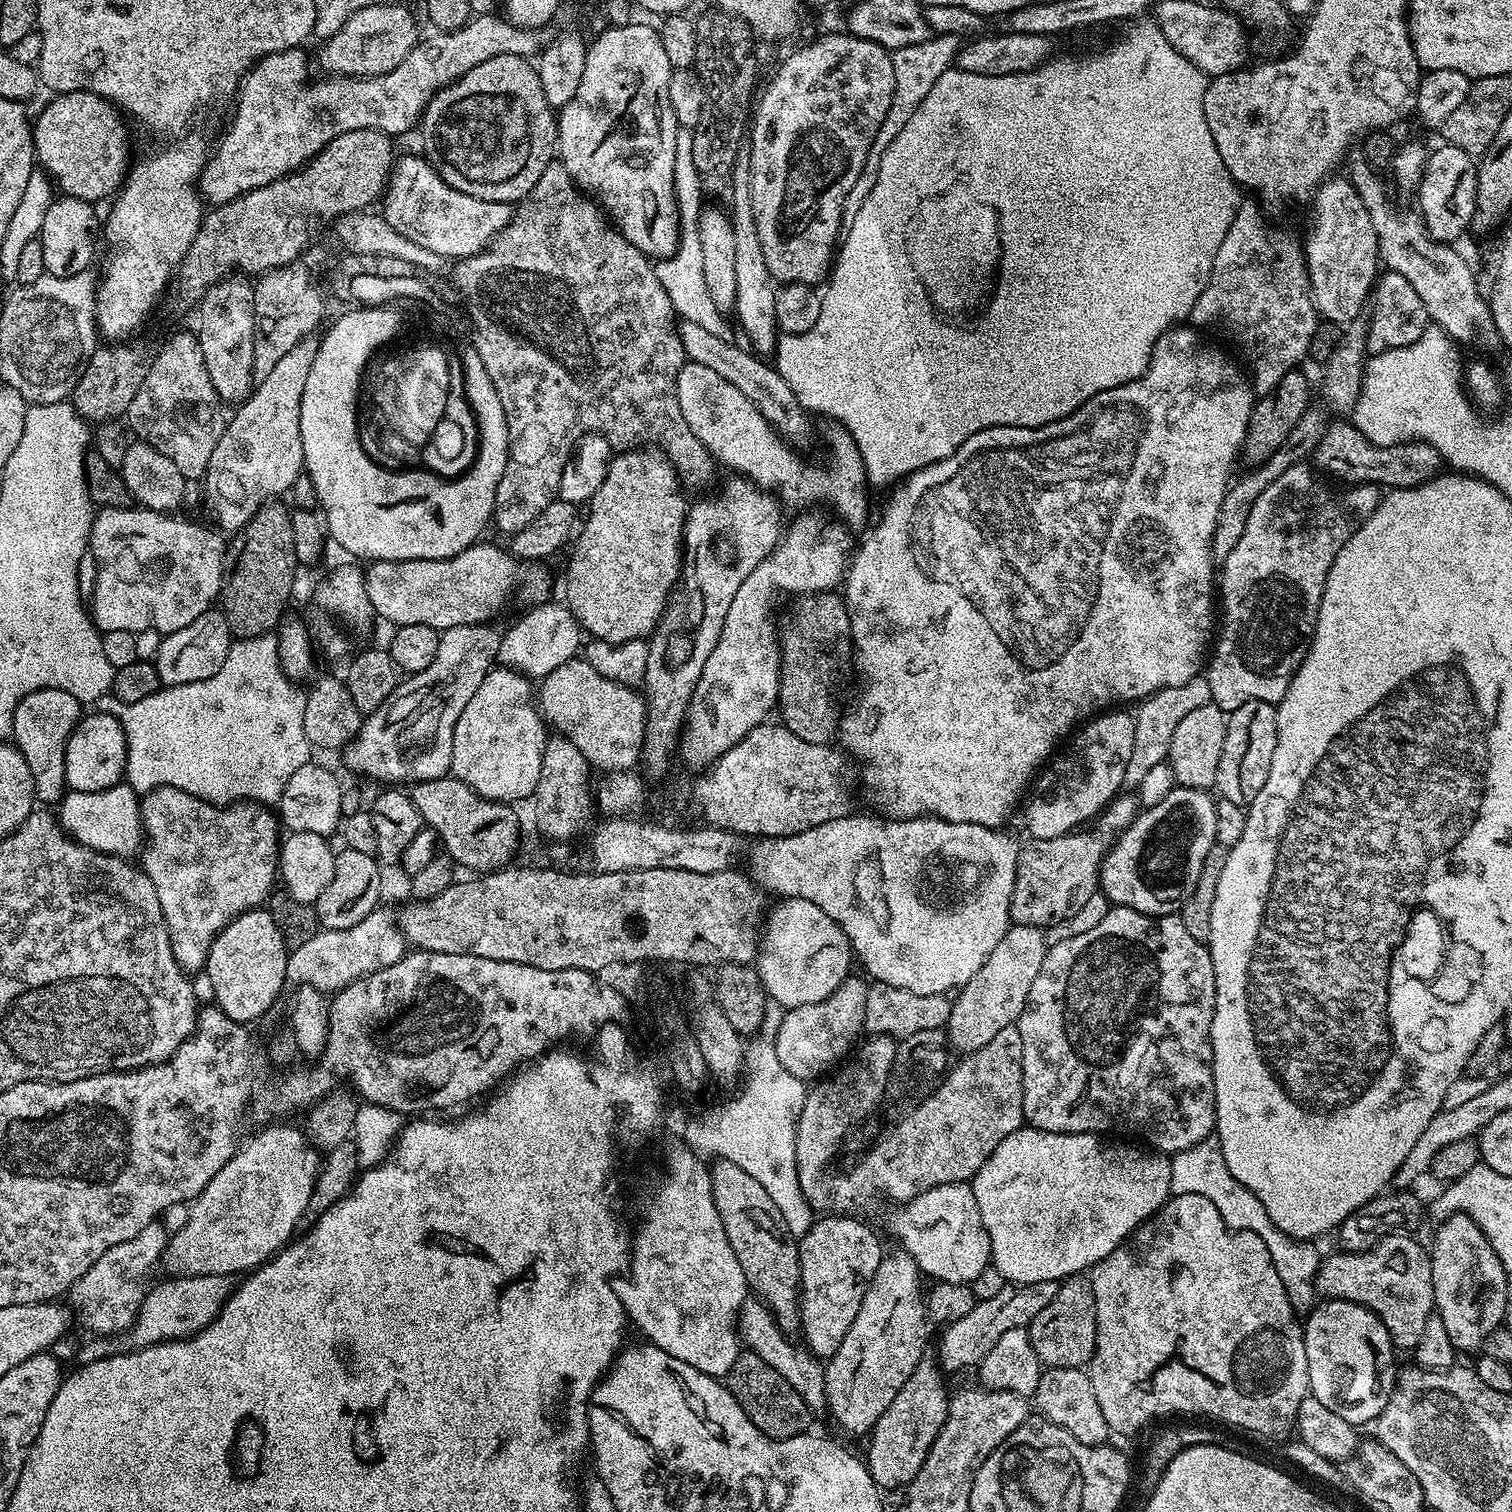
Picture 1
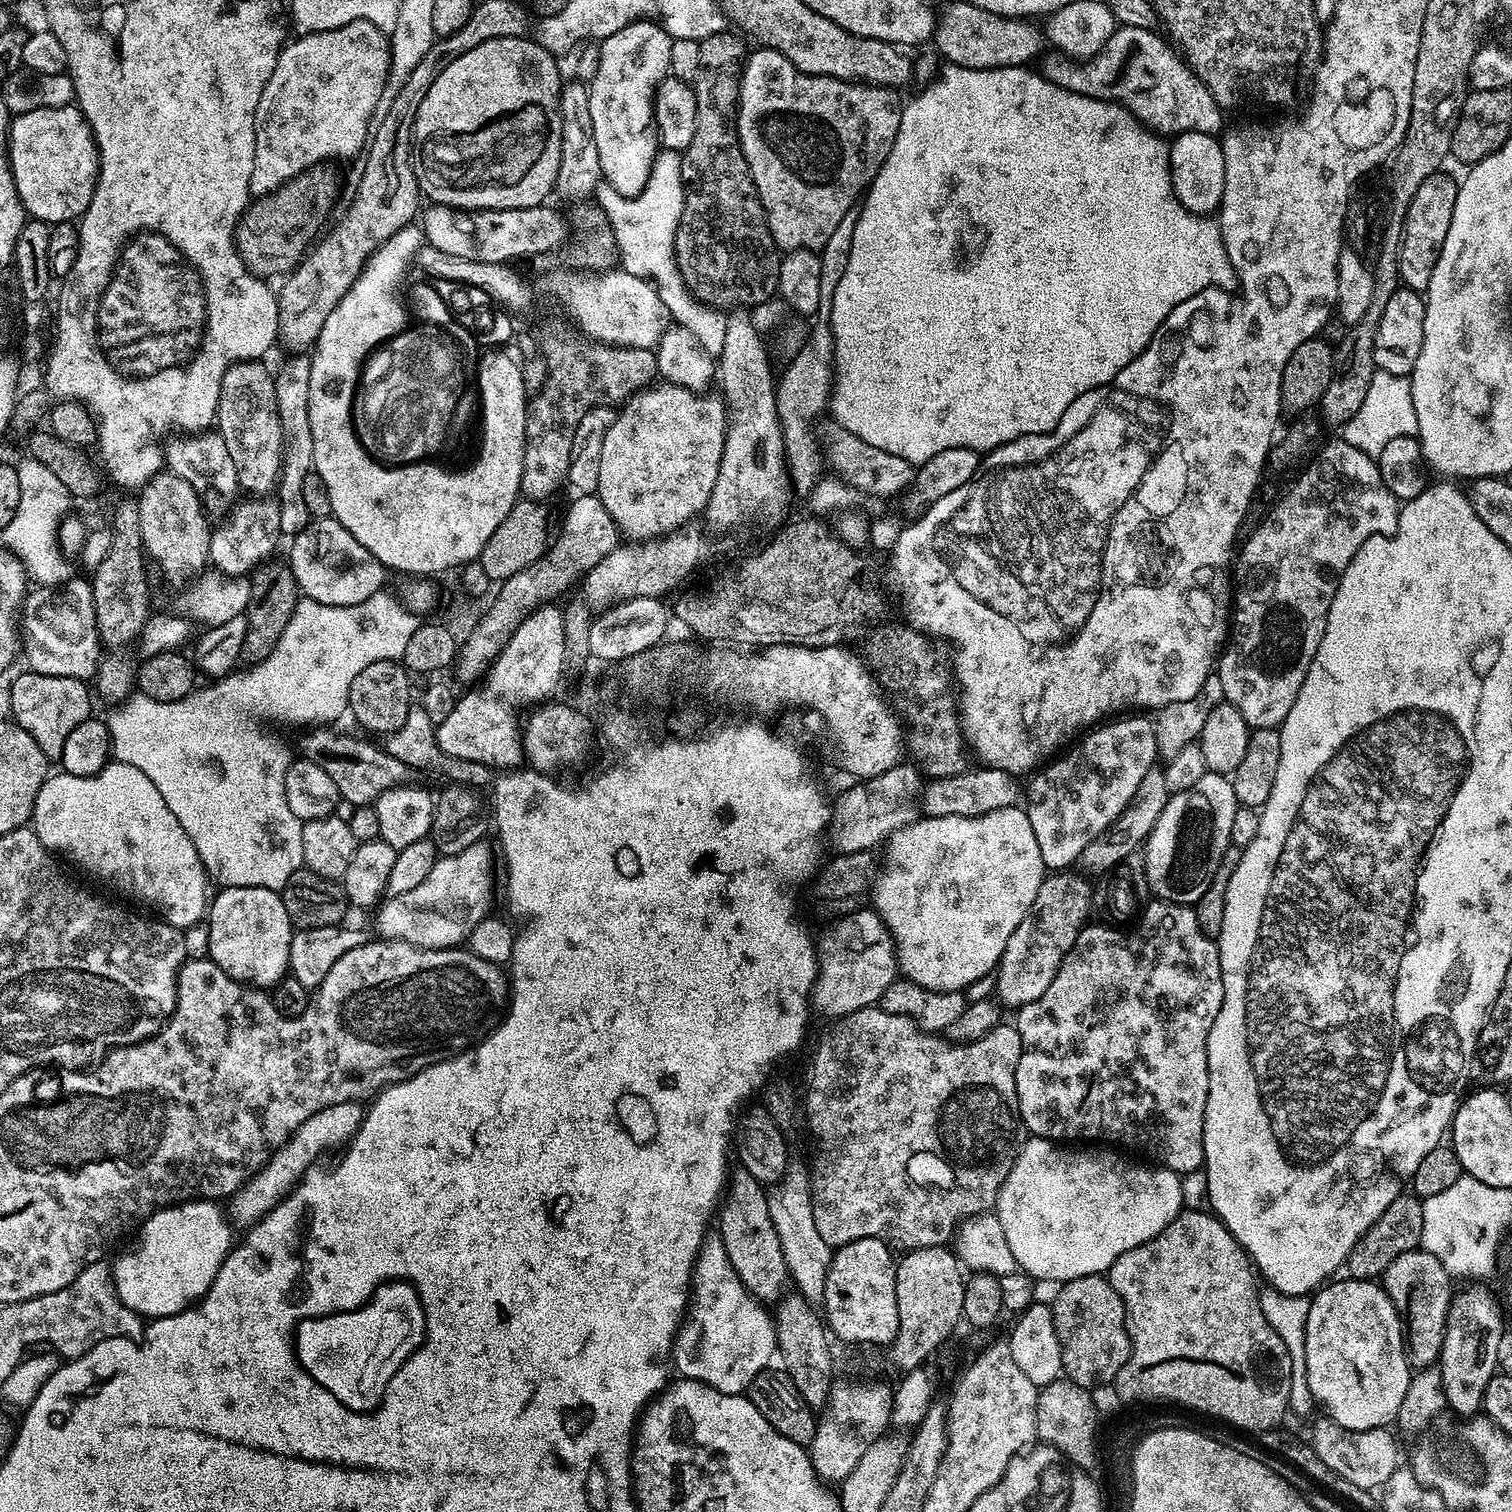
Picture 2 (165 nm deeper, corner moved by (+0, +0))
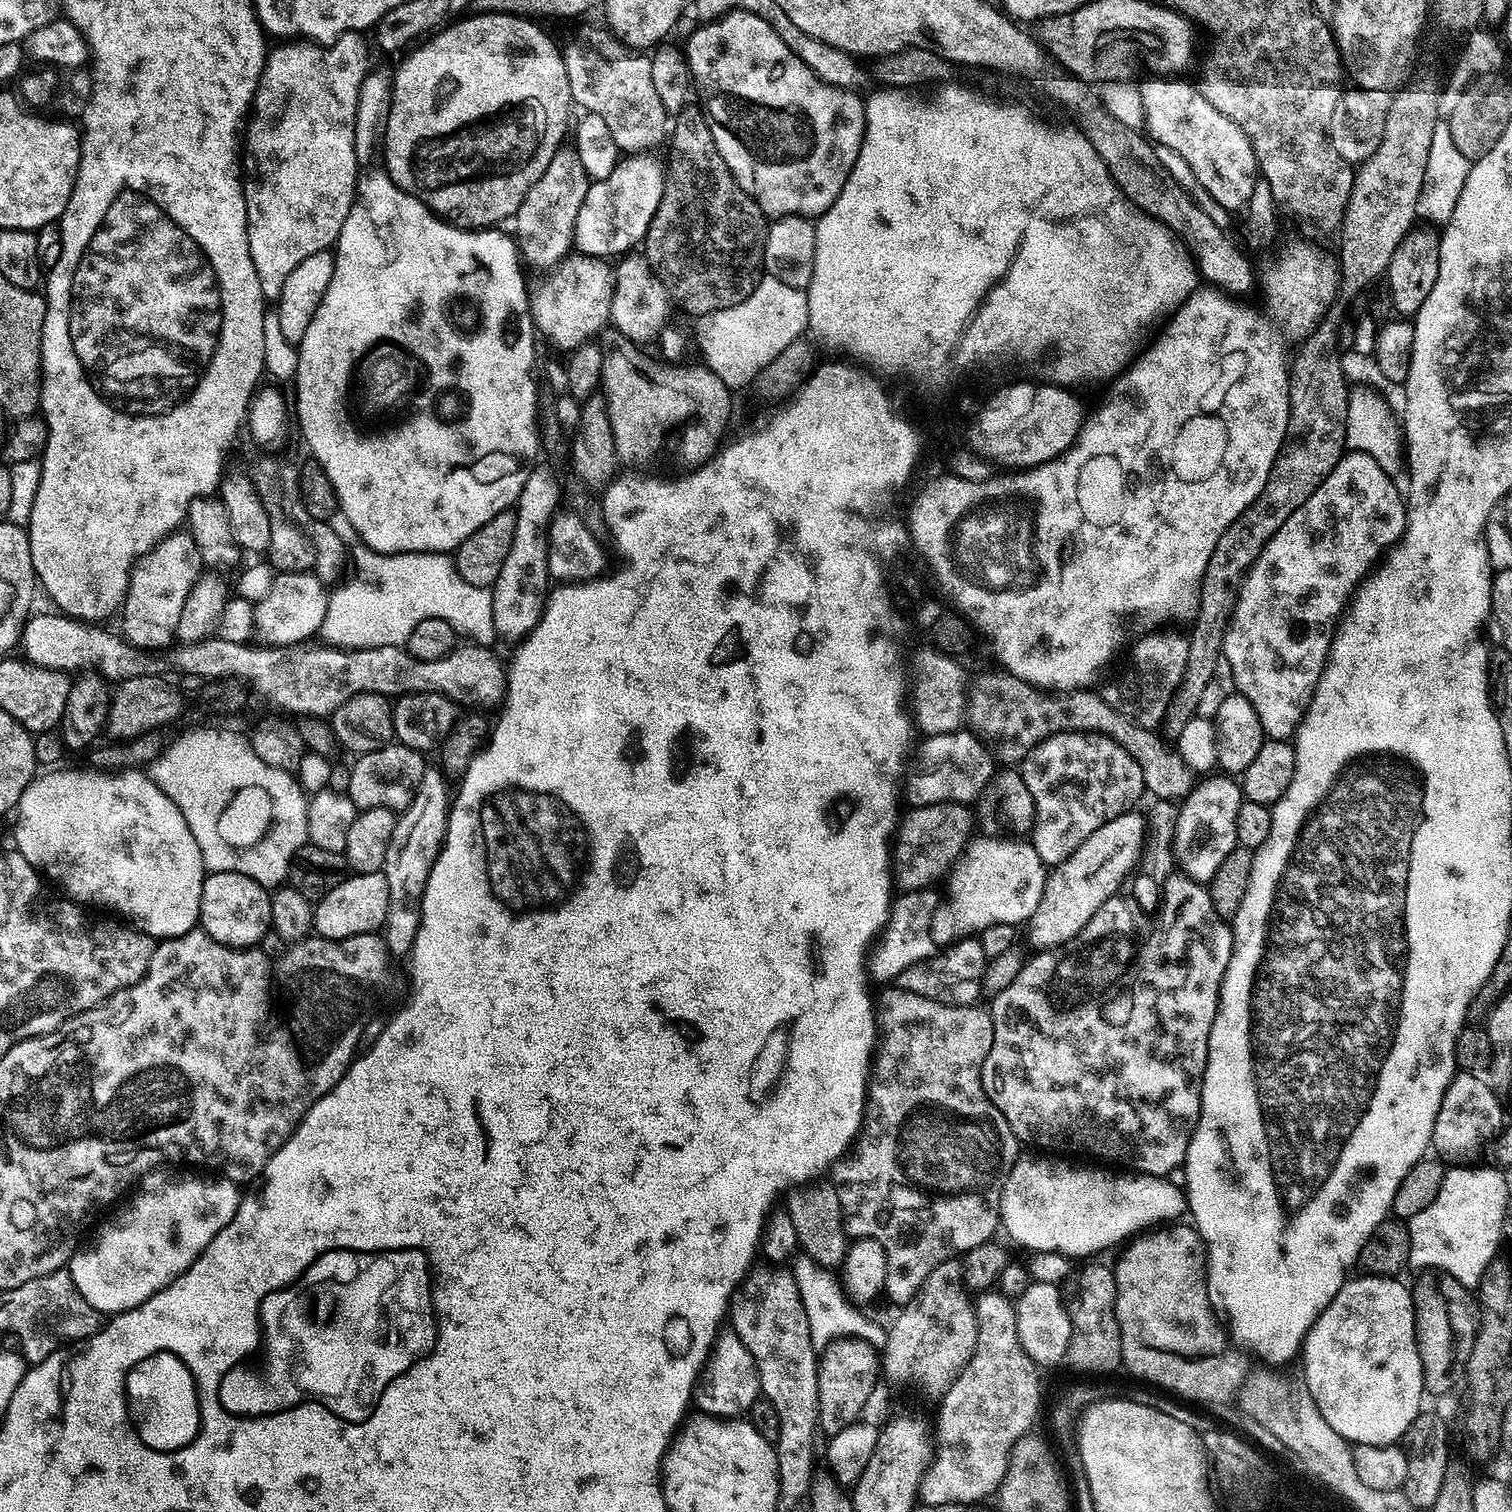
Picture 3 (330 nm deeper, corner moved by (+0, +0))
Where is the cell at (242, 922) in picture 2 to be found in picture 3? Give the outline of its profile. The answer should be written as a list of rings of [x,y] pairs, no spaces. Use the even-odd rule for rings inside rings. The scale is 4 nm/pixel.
[[[208,872],[202,886],[199,927],[228,948],[251,948],[272,928],[272,898],[267,887],[246,874]]]

